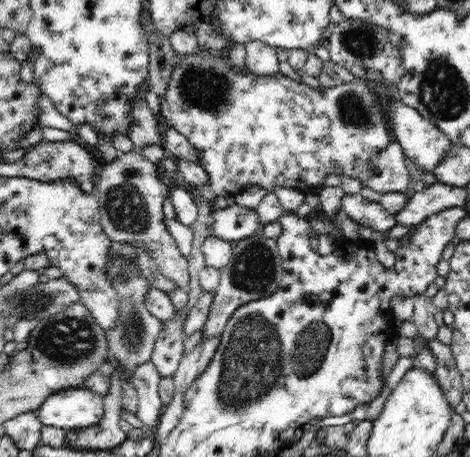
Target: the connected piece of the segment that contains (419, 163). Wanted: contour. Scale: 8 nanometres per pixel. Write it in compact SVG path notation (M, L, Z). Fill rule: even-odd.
M402 101L391 104L391 118L391 132L405 156L424 173L434 173L454 145L446 133Z

